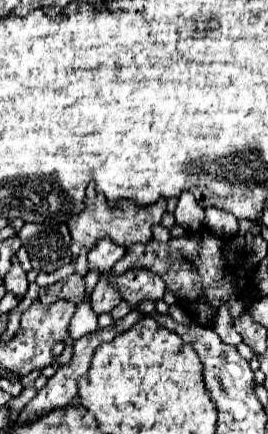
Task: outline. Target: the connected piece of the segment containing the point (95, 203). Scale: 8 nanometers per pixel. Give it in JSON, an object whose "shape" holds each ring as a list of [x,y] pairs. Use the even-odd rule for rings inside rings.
{"shape":[[[89,184],[89,186],[87,186],[87,198],[85,198],[85,210],[83,210],[81,214],[73,214],[73,216],[67,220],[71,238],[73,238],[73,242],[71,242],[71,246],[69,246],[72,253],[71,262],[53,273],[40,272],[35,282],[40,287],[47,287],[59,280],[68,278],[75,272],[77,252],[79,252],[81,248],[93,248],[95,242],[101,240],[101,238],[105,238],[105,236],[109,236],[113,242],[119,242],[119,244],[125,246],[125,248],[129,248],[129,246],[135,244],[135,242],[143,242],[143,244],[149,242],[149,240],[153,238],[151,228],[161,222],[163,212],[165,212],[165,200],[163,200],[163,198],[159,198],[159,202],[149,204],[149,206],[139,206],[139,204],[135,204],[135,202],[127,202],[127,200],[125,200],[125,202],[119,202],[119,206],[111,208],[111,206],[107,204],[107,200],[103,198],[103,194],[95,192],[95,186]]]}

